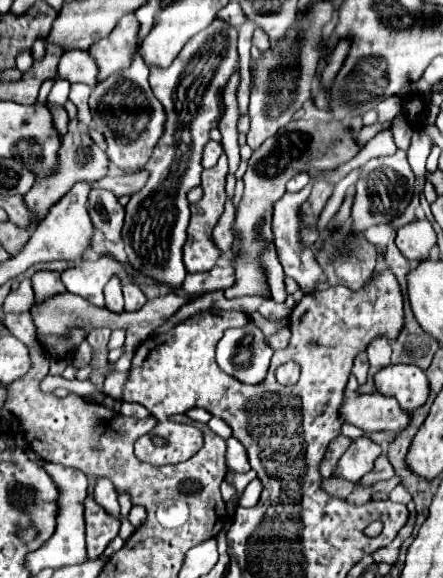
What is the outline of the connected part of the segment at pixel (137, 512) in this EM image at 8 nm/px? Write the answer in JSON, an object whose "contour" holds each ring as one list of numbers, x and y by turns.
{"contour":[[135,505,135,507,131,509,131,513,129,513,129,521,131,521,131,525,137,529,137,527,141,527,141,525,145,523,145,519,147,519,145,507,139,507,139,505]]}

